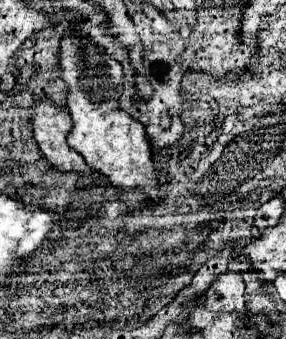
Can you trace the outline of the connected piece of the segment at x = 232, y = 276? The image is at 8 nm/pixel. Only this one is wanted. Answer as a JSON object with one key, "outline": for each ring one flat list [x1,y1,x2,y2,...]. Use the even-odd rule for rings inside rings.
{"outline":[[225,272,221,274,205,296,205,308,221,310,221,308,245,308,245,284,241,280,241,272]]}

